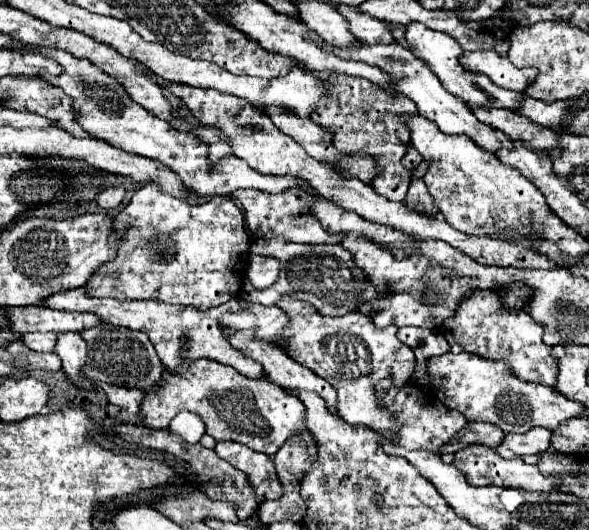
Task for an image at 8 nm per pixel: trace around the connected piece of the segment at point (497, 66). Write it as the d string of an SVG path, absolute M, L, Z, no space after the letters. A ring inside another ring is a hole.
M465 51L461 63L469 71L485 73L497 87L523 93L537 77L535 69L517 69L507 57L501 57L497 51Z

